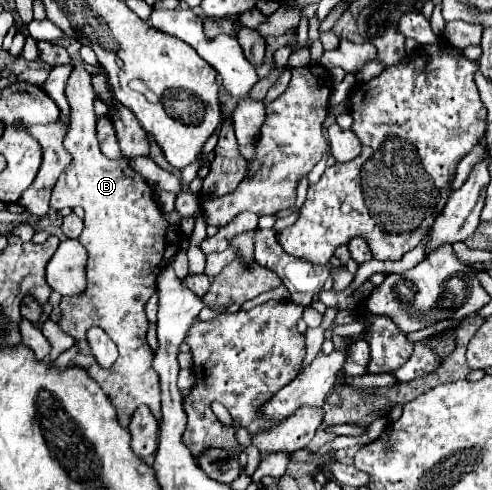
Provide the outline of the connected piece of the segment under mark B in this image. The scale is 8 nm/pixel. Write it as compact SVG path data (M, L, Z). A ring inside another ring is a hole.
M76 60L64 90L70 104L70 126L64 136L64 148L72 154L72 162L58 178L50 198L50 207L56 211L71 204L80 204L84 208L84 230L78 240L88 250L86 292L74 298L62 298L60 304L60 328L68 332L76 344L58 356L54 366L58 370L68 366L86 370L114 404L118 424L126 428L128 416L132 416L140 404L146 404L160 420L158 374L152 370L154 352L146 342L148 318L144 314L144 304L156 288L158 272L172 262L178 252L178 218L182 216L178 212L160 212L154 200L154 188L150 188L142 176L128 166L126 158L104 158L96 138L96 92L90 80L92 76L86 72L84 62ZM90 326L102 326L120 352L116 364L108 370L100 368L88 350L86 330Z

